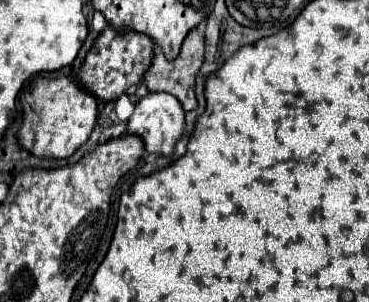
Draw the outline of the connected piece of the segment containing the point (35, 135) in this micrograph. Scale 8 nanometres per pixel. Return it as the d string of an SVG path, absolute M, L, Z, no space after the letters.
M35 76L21 92L23 126L19 142L39 158L69 158L93 132L97 124L97 98L69 76Z

